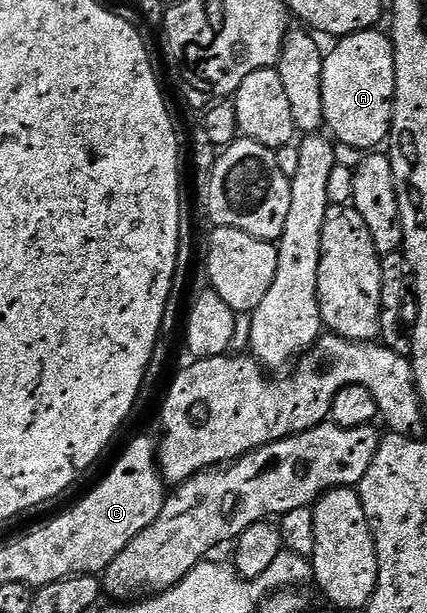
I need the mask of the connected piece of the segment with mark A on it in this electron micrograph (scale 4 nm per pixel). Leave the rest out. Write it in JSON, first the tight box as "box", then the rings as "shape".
{"box":[322,30,396,149],"shape":[[[369,30],[337,39],[335,44],[336,49],[325,55],[322,70],[322,102],[327,131],[339,143],[351,148],[379,149],[392,131],[392,110],[396,99],[396,67],[391,39],[385,33],[383,36],[380,30]]]}

